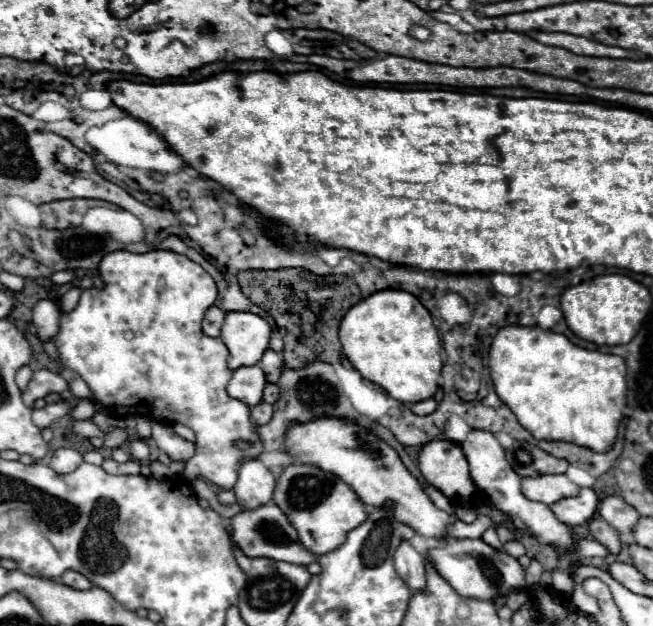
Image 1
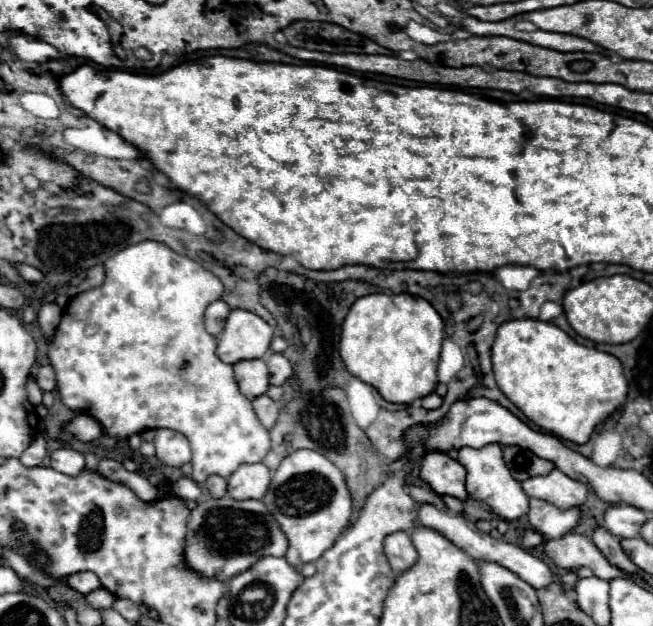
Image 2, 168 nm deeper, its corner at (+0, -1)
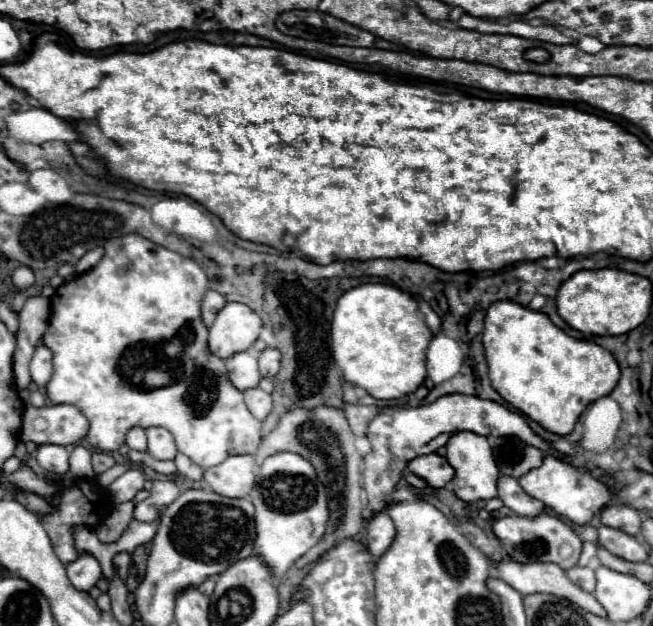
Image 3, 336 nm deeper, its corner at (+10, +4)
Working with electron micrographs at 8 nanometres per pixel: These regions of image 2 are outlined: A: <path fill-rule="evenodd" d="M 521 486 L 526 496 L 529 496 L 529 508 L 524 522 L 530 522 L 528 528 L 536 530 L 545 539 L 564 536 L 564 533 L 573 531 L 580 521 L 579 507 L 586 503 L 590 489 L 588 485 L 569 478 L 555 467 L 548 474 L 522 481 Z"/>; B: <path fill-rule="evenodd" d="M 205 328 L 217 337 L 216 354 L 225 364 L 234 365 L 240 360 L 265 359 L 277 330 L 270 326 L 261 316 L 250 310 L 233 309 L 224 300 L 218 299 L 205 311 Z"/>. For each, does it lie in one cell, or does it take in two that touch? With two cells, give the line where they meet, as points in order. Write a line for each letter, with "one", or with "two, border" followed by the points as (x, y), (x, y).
A: two, border (529, 498), (538, 497), (545, 499), (561, 509), (578, 507)
B: two, border (233, 309), (228, 314), (218, 336)

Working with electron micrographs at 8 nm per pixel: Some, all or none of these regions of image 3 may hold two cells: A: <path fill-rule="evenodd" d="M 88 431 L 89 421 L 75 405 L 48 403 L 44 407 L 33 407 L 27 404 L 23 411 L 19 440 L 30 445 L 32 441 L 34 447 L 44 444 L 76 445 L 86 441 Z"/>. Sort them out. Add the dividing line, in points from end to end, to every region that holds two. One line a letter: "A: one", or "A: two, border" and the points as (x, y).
A: one

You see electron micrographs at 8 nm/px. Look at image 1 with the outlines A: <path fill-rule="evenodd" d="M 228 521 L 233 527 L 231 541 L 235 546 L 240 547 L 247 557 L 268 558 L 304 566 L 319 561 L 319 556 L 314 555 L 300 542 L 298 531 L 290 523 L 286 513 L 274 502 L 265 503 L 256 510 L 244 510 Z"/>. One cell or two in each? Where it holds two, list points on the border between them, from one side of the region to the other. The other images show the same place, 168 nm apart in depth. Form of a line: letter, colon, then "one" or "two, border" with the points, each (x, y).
A: one

